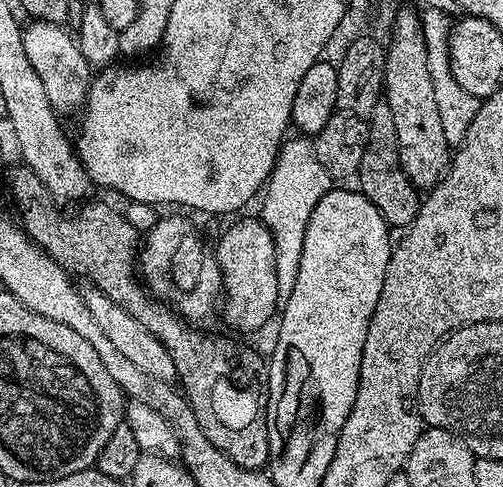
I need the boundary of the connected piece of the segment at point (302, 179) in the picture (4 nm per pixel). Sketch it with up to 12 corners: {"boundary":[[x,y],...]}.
{"boundary":[[287,137],[260,198],[276,288],[292,296],[312,208],[332,189],[313,141]]}

